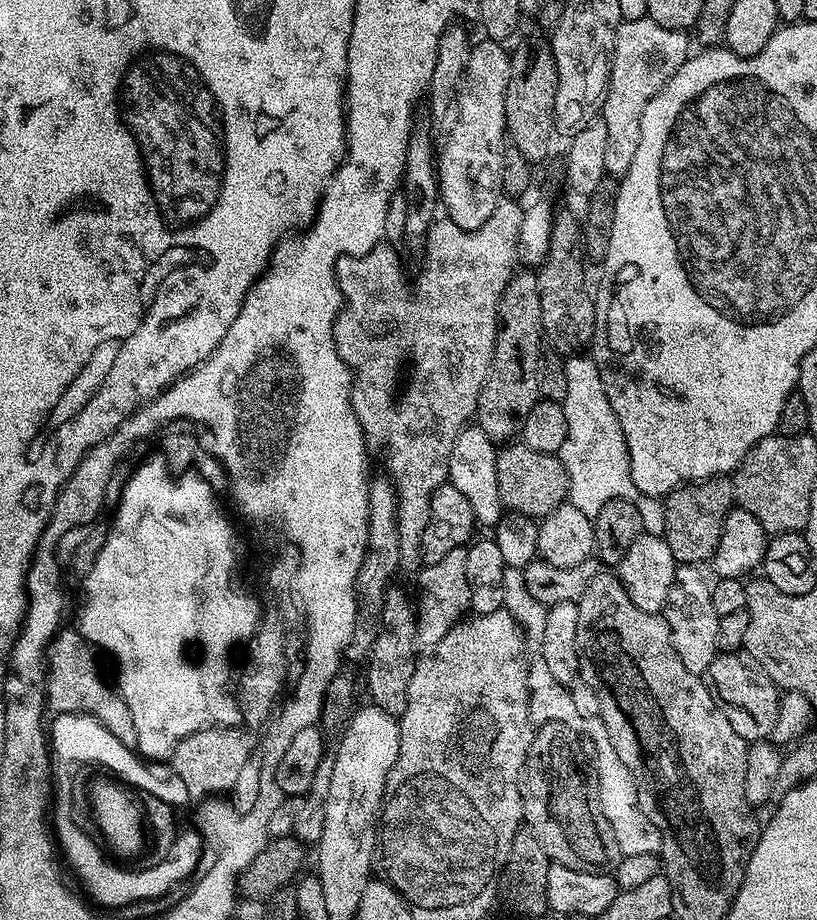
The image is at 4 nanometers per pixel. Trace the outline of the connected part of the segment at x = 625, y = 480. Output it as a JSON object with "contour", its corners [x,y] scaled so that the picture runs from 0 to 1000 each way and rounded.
{"contour":[[[696,386],[689,398],[693,428],[688,438],[693,450],[693,478],[683,495],[695,516],[695,543],[707,550],[707,554],[720,557],[720,534],[734,540],[748,535],[769,537],[775,534],[774,517],[769,514],[769,486],[723,386]]]}

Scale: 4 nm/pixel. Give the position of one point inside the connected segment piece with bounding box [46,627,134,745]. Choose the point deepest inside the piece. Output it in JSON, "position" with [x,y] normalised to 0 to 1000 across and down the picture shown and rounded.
{"position":[92,747]}

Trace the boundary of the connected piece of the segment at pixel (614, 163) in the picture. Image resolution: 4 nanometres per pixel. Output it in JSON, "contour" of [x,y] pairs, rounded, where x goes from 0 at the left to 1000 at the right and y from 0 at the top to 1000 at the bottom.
{"contour":[[[792,20],[765,22],[756,28],[744,75],[744,95],[737,105],[737,128],[744,147],[739,186],[745,192],[763,192],[783,149],[783,121],[842,64],[842,39],[841,34],[805,28],[805,24]]]}

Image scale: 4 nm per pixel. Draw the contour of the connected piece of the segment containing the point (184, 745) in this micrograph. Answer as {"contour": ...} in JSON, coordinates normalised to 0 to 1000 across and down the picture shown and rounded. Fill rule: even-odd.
{"contour":[[[291,789],[286,791],[257,790],[239,795],[237,798],[230,799],[215,809],[208,823],[208,832],[225,850],[230,861],[235,860],[235,843],[240,843],[240,848],[250,843],[250,848],[255,848],[255,852],[245,857],[245,863],[250,868],[278,862],[285,858],[291,848],[291,840],[310,814],[311,810],[307,809],[302,798],[306,799]]]}

